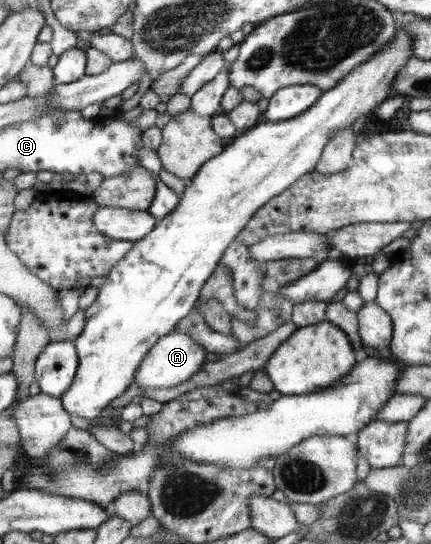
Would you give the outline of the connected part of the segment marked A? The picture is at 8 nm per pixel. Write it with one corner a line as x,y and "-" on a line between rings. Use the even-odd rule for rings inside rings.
175,329
152,346
150,354
146,356
136,374
136,384
140,384
143,392
152,389
169,389
181,385
194,373
202,370
206,364
204,363
206,353
205,347
202,347
188,331

